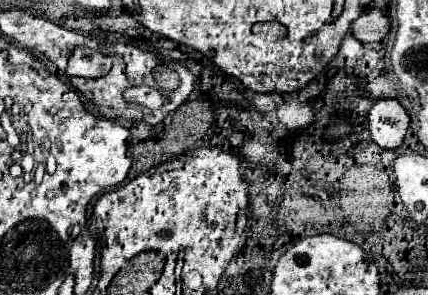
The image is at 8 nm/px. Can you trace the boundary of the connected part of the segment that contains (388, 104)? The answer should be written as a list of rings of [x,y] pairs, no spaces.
[[[378,100],[368,112],[368,130],[372,140],[386,150],[396,150],[404,144],[410,128],[410,116],[398,100]]]

